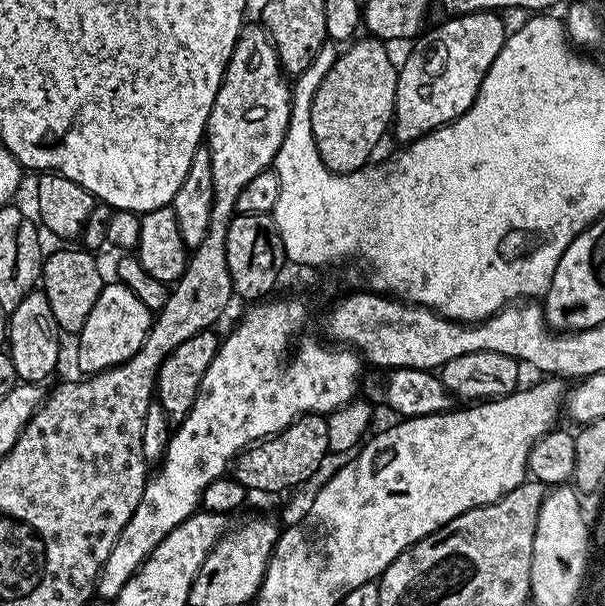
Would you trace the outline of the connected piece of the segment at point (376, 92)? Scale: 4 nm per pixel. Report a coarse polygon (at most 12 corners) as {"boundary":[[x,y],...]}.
{"boundary":[[360,37],[318,79],[325,168],[362,170],[392,129],[399,72]]}

